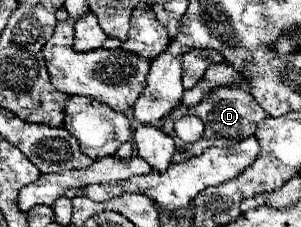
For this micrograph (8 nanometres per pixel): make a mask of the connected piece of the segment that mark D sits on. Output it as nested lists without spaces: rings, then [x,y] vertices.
[[[222,86],[222,88],[214,88],[210,90],[200,104],[196,106],[184,106],[184,104],[178,104],[166,118],[164,118],[164,124],[162,124],[162,130],[170,136],[174,136],[172,132],[172,124],[176,122],[176,118],[180,116],[200,116],[206,124],[206,132],[204,132],[204,138],[200,142],[194,142],[194,144],[186,144],[182,140],[176,140],[176,154],[174,154],[174,162],[184,162],[192,156],[200,156],[204,150],[212,148],[212,146],[230,146],[230,144],[238,144],[240,140],[252,136],[256,132],[256,126],[260,120],[268,118],[268,112],[264,112],[260,108],[260,104],[254,100],[254,96],[250,92],[246,92],[244,88],[230,88],[230,86]]]

